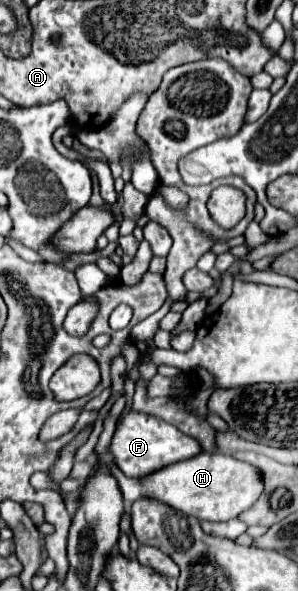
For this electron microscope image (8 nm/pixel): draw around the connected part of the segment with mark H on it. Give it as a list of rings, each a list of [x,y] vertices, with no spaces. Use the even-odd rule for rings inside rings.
[[[202,451],[192,459],[168,465],[154,475],[144,477],[144,481],[126,477],[114,463],[108,463],[108,467],[128,501],[136,501],[138,497],[158,497],[158,501],[166,501],[170,507],[198,517],[200,521],[230,521],[242,511],[248,511],[264,491],[262,473],[254,465],[222,455],[220,451]]]

